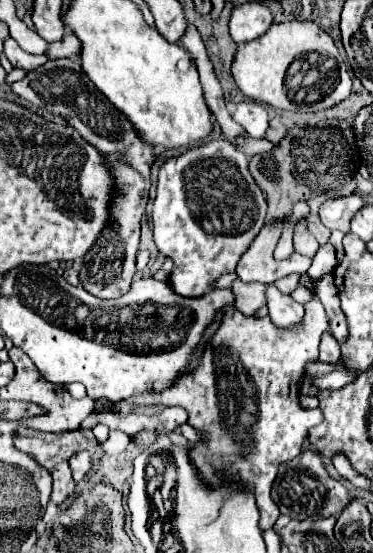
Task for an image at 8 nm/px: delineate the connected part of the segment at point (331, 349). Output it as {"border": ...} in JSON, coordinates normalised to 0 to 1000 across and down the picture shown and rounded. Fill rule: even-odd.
{"border":[[[877,600],[877,608],[866,608],[861,626],[855,626],[855,651],[861,655],[903,655],[914,644],[914,626],[909,618]]]}

